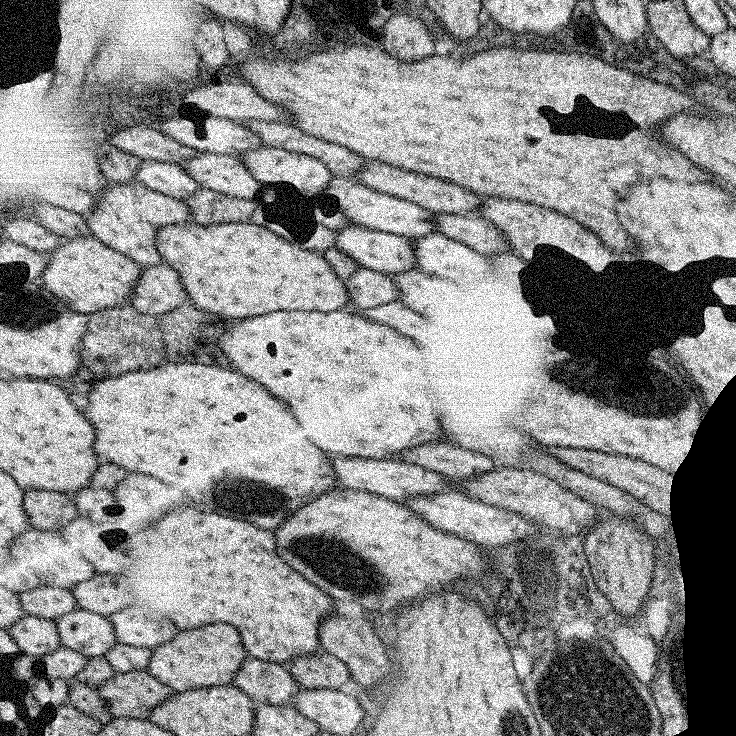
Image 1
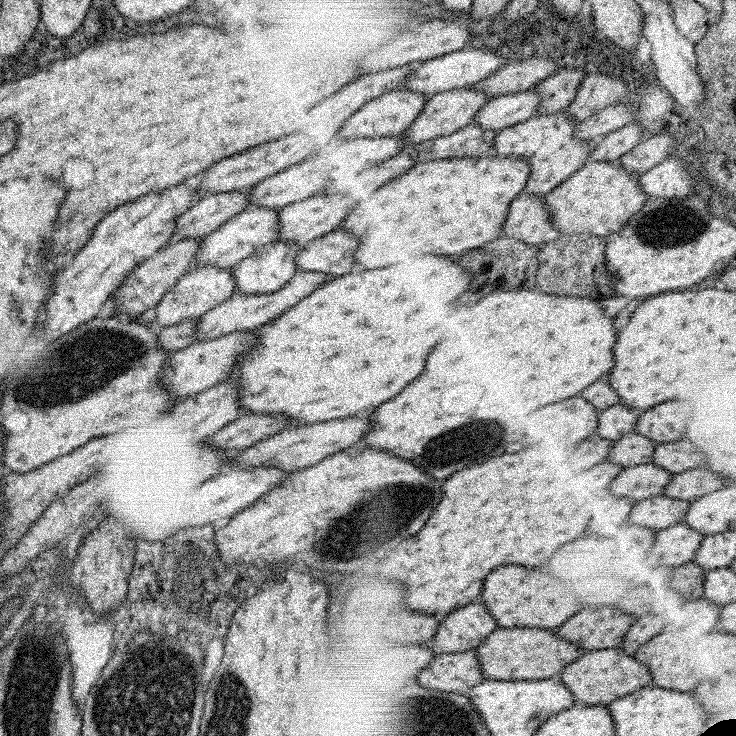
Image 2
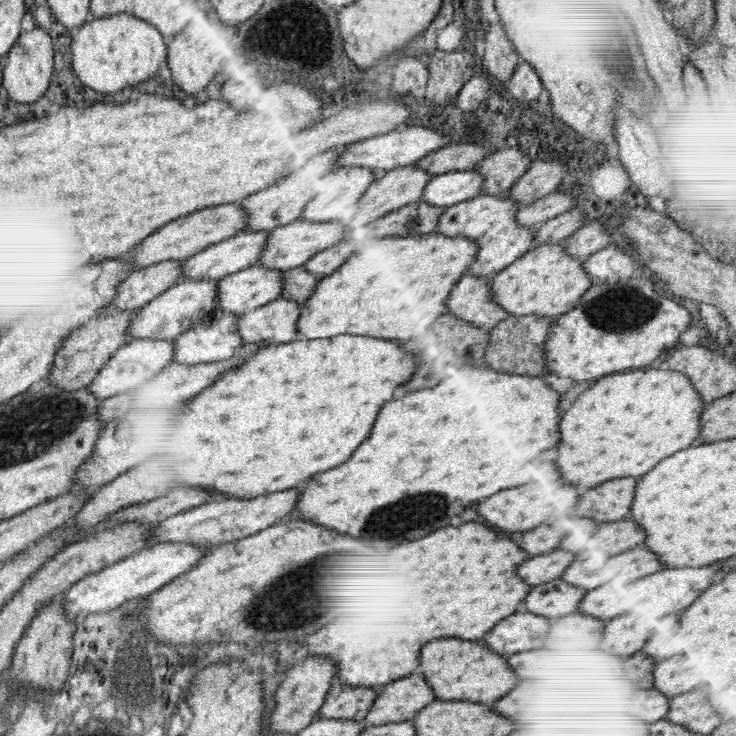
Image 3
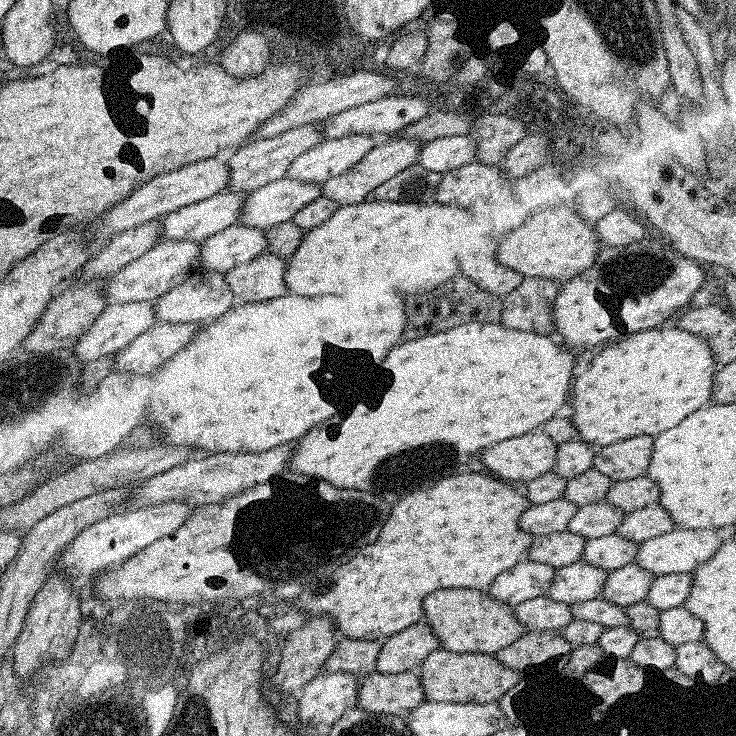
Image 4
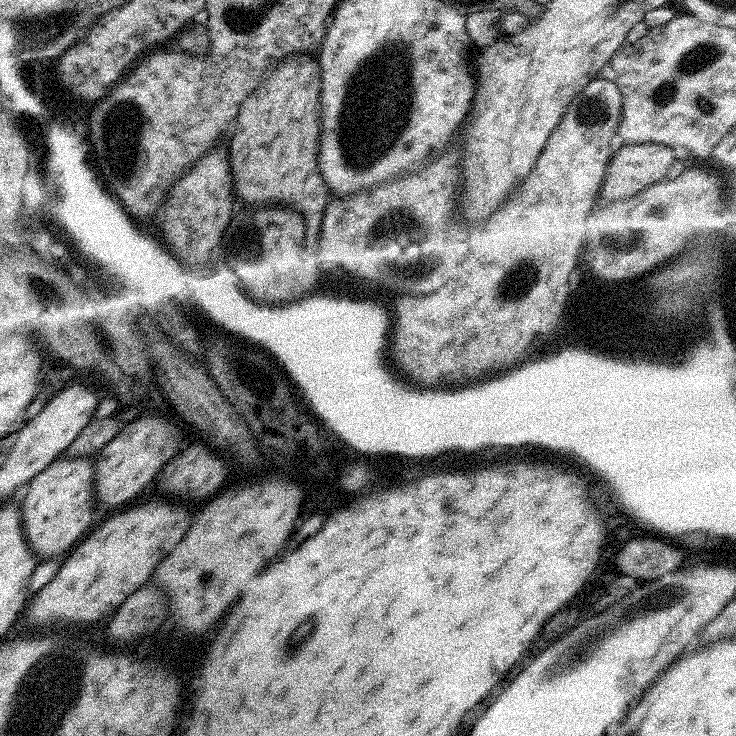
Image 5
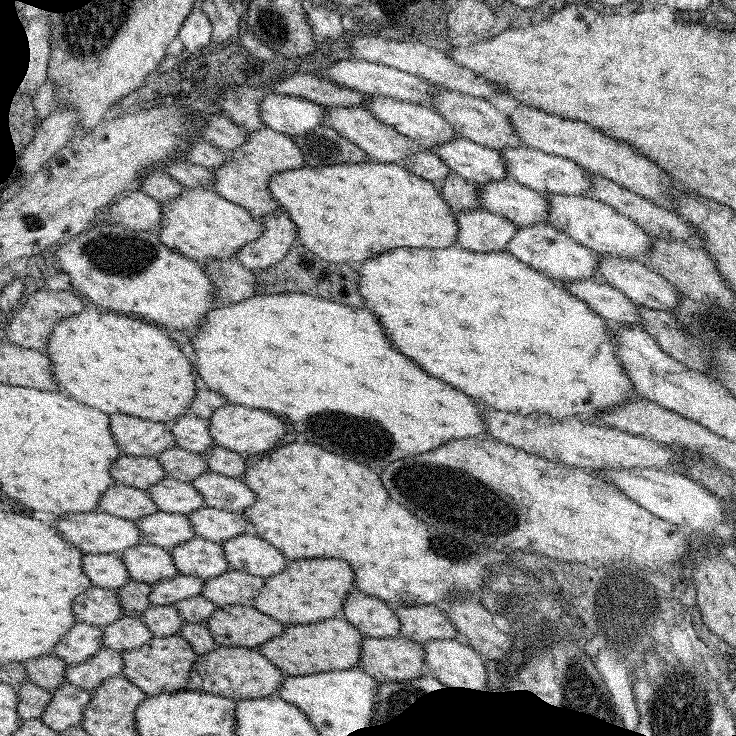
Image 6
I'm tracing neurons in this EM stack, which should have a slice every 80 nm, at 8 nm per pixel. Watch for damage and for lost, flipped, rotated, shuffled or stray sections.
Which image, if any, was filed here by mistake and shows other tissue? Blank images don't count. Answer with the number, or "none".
5

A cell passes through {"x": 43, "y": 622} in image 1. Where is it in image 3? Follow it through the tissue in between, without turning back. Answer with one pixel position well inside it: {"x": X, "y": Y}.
{"x": 624, "y": 636}

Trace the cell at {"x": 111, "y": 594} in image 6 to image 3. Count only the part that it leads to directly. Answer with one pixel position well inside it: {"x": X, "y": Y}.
{"x": 671, "y": 677}

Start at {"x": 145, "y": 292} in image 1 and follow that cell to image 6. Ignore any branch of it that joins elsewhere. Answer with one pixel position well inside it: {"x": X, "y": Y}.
{"x": 280, "y": 233}

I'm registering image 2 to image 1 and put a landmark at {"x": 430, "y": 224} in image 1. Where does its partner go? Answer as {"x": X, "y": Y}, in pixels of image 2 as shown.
{"x": 275, "y": 192}

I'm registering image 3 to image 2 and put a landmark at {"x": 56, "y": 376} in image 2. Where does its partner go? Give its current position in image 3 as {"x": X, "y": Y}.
{"x": 7, "y": 436}

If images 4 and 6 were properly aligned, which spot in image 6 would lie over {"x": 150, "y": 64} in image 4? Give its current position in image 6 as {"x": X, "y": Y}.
{"x": 571, "y": 10}

